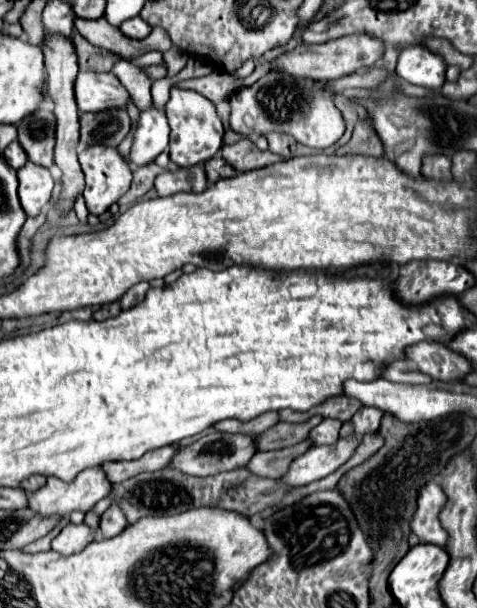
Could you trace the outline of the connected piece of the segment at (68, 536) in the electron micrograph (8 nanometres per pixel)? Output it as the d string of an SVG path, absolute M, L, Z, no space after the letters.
M69 523L69 525L53 539L51 549L57 551L57 553L61 553L63 557L69 557L69 555L81 551L81 547L85 547L89 541L93 541L95 535L97 535L97 533L95 533L93 529L89 529L87 525L83 525L83 523L81 523L81 525Z

